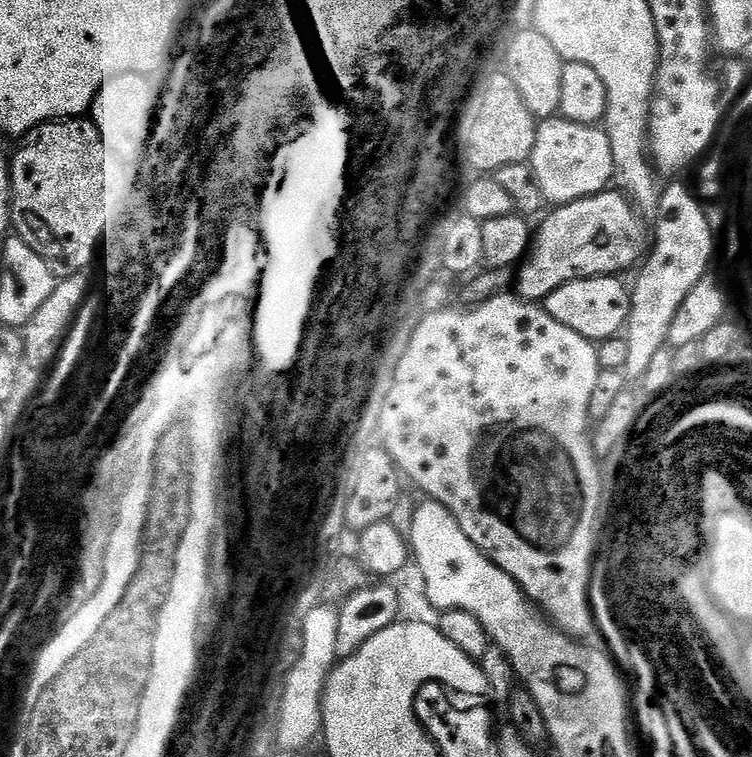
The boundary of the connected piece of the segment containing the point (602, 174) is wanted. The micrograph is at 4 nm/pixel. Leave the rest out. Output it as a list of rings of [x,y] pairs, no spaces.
[[[544,118],[537,123],[530,163],[538,190],[542,190],[545,201],[552,206],[597,196],[613,183],[616,171],[610,138],[604,133],[603,127],[563,118]]]

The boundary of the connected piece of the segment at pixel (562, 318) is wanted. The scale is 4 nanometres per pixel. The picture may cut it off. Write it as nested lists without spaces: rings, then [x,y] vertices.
[[[619,275],[615,276],[591,276],[581,280],[571,280],[554,294],[550,294],[543,300],[542,306],[550,314],[550,318],[558,318],[562,326],[570,326],[582,334],[582,338],[593,342],[608,340],[612,336],[621,335],[625,331],[632,305],[632,294],[629,285],[623,284]]]

